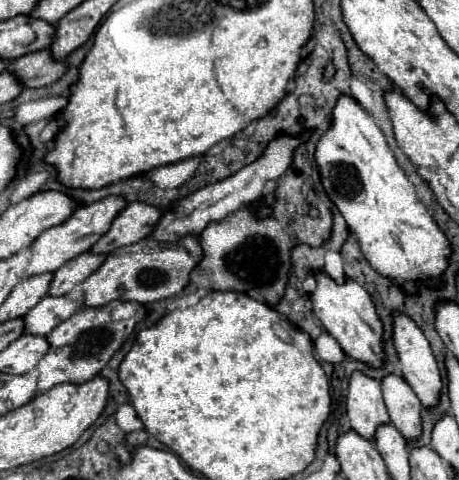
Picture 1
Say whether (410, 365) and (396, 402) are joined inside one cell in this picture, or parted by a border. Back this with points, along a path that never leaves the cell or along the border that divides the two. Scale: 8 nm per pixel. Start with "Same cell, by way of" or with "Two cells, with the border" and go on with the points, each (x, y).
Two cells, with the border (398, 371), (405, 378), (405, 381), (409, 383), (411, 389), (415, 391), (415, 395), (419, 398), (422, 406)

